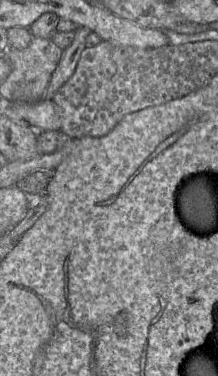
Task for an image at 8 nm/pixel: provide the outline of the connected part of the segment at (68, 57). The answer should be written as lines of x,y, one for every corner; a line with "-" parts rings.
78,27
72,44
63,52
62,58
53,72
48,84
45,99
52,99
57,91
74,74
82,51
87,47
86,38
92,31
87,27

